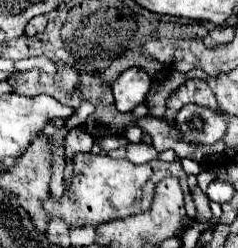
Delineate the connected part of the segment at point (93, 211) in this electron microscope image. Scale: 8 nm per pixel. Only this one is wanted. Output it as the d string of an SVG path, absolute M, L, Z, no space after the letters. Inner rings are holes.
M78 154L74 158L74 178L72 178L72 194L64 192L62 202L56 206L54 198L50 196L44 202L44 208L50 218L60 216L70 224L70 228L76 226L98 226L106 220L112 218L126 218L128 214L138 214L146 212L152 206L154 190L158 180L166 176L176 176L182 184L184 190L184 200L186 200L186 214L188 218L196 218L196 206L188 188L188 174L184 172L180 162L162 162L162 160L152 160L148 164L132 164L130 160L114 160L106 154Z

